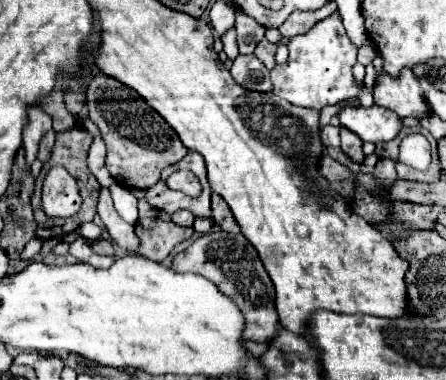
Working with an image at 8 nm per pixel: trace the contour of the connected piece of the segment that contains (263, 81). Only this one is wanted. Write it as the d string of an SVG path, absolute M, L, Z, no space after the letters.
M240 54L234 60L230 72L232 72L232 78L246 90L258 90L258 92L272 90L268 68L254 54L246 54L246 56Z

